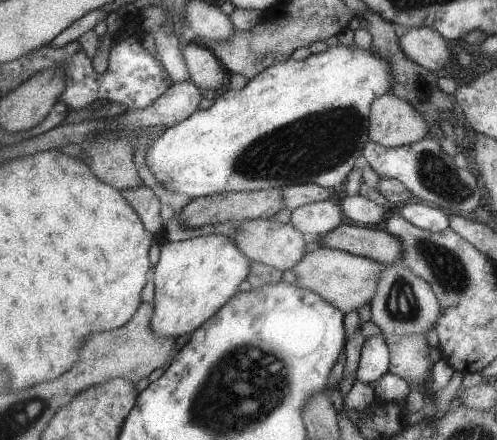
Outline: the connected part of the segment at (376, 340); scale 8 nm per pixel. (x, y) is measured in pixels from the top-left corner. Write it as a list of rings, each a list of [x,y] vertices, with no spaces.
[[[384,334],[374,335],[366,339],[361,350],[358,370],[356,370],[356,379],[375,385],[381,376],[389,372],[389,356],[390,350],[388,344],[386,344],[386,337]]]

